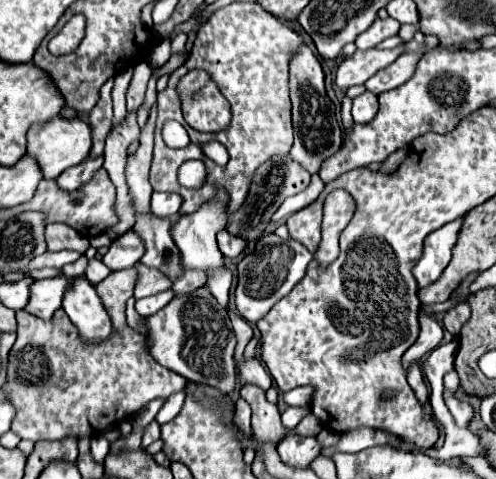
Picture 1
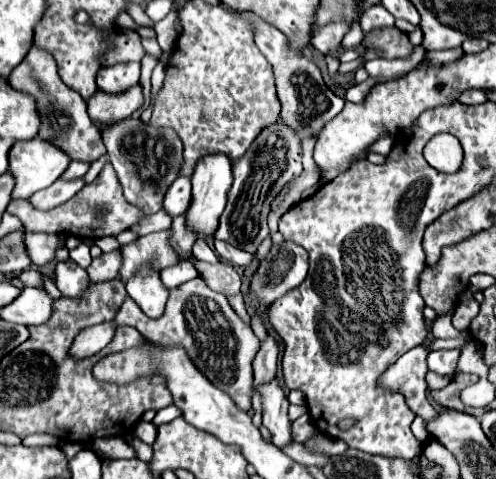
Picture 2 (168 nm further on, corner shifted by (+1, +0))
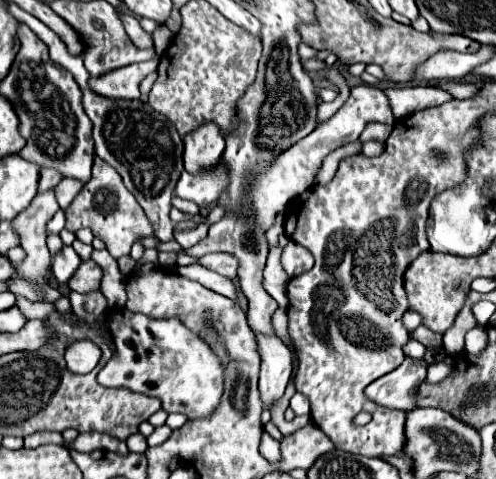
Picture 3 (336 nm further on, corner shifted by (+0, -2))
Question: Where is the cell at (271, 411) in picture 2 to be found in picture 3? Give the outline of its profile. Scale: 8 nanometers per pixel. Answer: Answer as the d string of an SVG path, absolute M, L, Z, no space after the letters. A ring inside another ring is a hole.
M255 333L257 351L261 355L261 373L259 373L259 391L265 407L279 399L293 373L293 355L289 347L271 335Z

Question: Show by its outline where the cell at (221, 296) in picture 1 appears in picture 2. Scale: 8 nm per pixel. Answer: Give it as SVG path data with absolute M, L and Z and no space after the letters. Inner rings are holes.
M198 239L193 245L192 251L195 257L198 257L200 261L206 261L206 263L218 263L218 255L215 250L211 249L206 242L202 239Z

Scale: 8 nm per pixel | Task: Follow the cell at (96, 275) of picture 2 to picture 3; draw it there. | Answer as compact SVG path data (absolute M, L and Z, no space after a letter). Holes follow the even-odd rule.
M89 259L89 261L83 261L83 263L79 265L79 269L73 273L73 277L69 279L67 285L69 285L71 291L89 293L89 291L99 289L101 277L103 277L101 267Z

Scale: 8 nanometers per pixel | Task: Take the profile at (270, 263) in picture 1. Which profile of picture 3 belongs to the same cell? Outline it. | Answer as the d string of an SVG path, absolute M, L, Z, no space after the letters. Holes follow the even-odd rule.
M289 241L289 245L285 245L285 251L281 255L281 265L289 277L297 277L313 267L313 255L299 243Z

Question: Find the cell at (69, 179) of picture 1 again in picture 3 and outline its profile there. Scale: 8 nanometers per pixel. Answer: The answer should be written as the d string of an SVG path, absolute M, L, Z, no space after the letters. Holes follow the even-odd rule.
M45 191L45 193L39 193L29 209L25 209L23 213L19 213L13 221L11 221L11 227L13 231L19 235L19 245L23 247L25 251L25 259L15 265L15 275L19 279L25 279L29 283L33 283L35 287L45 287L49 285L49 271L51 271L51 253L47 249L47 243L45 243L45 227L49 223L49 219L59 211L59 205L57 205L57 199L55 199L55 193L53 191Z

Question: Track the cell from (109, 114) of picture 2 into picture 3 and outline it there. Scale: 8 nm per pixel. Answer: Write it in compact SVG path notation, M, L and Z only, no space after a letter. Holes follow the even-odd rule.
M159 57L153 61L143 61L143 63L133 63L125 65L119 69L113 69L105 75L91 77L89 85L95 93L101 93L105 97L119 97L119 99L139 99L139 83L155 71L159 65Z

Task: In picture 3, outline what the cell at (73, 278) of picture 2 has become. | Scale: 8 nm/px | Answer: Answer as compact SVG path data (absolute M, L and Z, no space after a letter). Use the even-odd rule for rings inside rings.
M65 245L61 251L57 251L53 255L53 275L59 283L67 283L69 277L77 271L81 259L75 253L75 249L71 245Z

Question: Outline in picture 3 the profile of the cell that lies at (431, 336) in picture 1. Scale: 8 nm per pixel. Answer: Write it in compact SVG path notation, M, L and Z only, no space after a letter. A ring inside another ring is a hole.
M405 359L395 371L375 379L365 389L365 395L377 405L407 411L413 409L417 401L417 385L421 385L425 377L427 377L427 367Z

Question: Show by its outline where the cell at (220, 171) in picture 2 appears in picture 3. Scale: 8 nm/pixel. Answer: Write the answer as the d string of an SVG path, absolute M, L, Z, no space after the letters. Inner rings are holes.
M205 121L193 133L187 133L183 143L185 143L183 161L189 173L197 173L203 167L217 165L225 149L225 139L219 127L213 125L211 121Z

